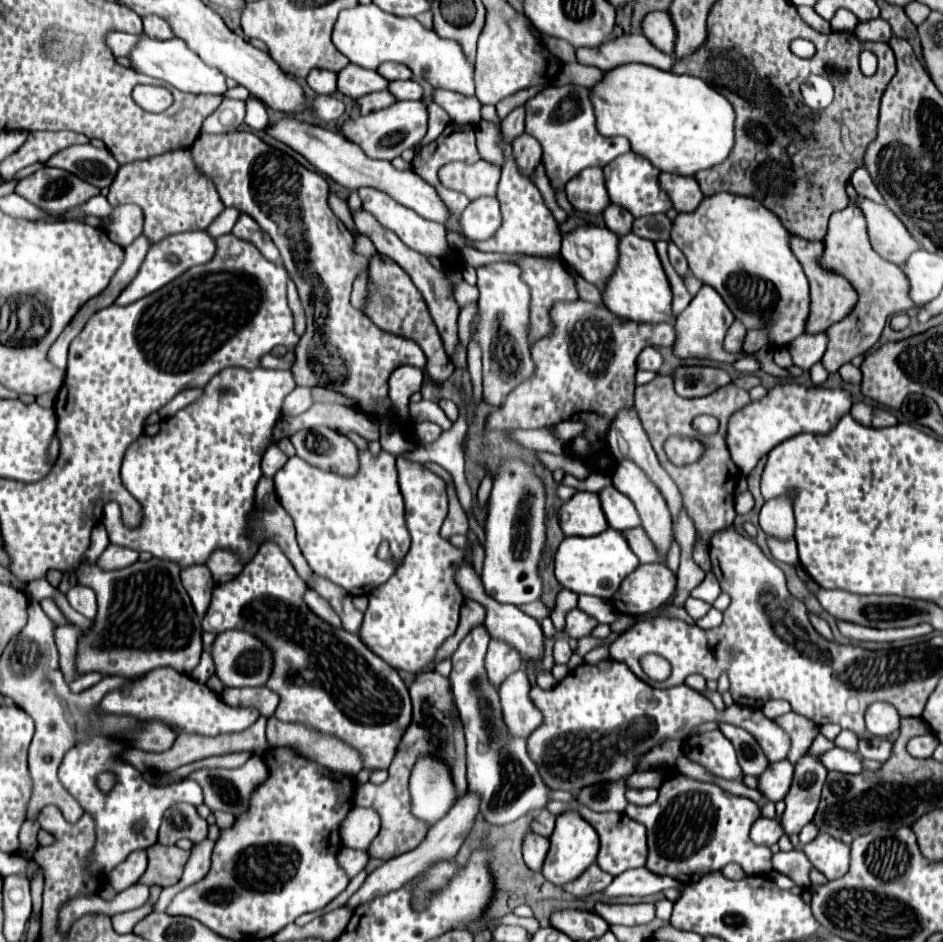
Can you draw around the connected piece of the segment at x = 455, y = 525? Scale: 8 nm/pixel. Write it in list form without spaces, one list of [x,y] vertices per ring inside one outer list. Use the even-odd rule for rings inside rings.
[[[449,483],[447,489],[449,489],[449,515],[447,515],[447,519],[445,519],[443,527],[441,527],[441,535],[443,535],[445,539],[447,539],[449,535],[455,535],[455,533],[465,535],[467,529],[469,529],[469,525],[467,525],[467,515],[465,515],[465,511],[463,511],[461,505],[459,505],[459,499],[457,499],[457,495],[455,495],[453,485]]]

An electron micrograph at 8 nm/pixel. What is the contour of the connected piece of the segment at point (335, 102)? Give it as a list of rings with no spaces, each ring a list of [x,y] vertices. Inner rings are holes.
[[[319,95],[313,101],[313,111],[325,121],[337,121],[345,111],[345,103],[333,95]]]

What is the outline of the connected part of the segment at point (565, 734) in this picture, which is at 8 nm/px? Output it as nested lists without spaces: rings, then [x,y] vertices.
[[[611,659],[597,665],[579,665],[549,691],[533,685],[529,699],[541,711],[543,723],[527,737],[527,753],[549,789],[579,793],[587,785],[629,777],[637,771],[643,753],[669,739],[681,741],[707,721],[731,723],[749,731],[759,741],[769,763],[783,761],[789,749],[787,733],[767,719],[761,709],[733,703],[717,711],[705,695],[687,685],[653,689],[635,677],[627,665]]]

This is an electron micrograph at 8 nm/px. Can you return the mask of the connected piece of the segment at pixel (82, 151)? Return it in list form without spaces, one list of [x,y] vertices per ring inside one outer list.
[[[71,145],[61,149],[51,155],[45,165],[69,171],[99,189],[109,187],[119,169],[119,163],[111,157],[111,153],[107,153],[107,149],[97,149],[93,145]]]

